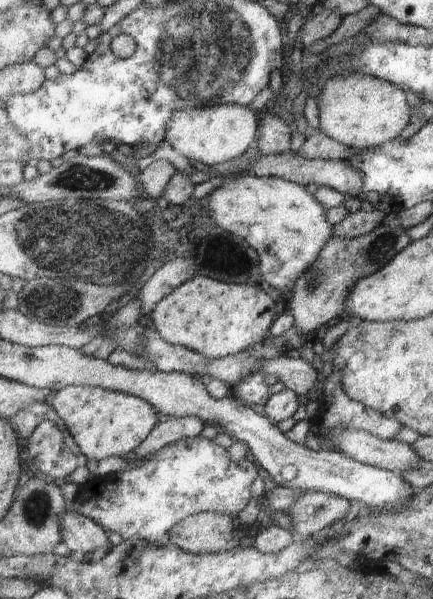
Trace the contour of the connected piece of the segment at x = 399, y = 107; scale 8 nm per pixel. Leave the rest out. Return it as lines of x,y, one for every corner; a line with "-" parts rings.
357,71
329,79
321,88
320,98
320,130
350,148
366,149
399,137
411,113
401,89
389,81

